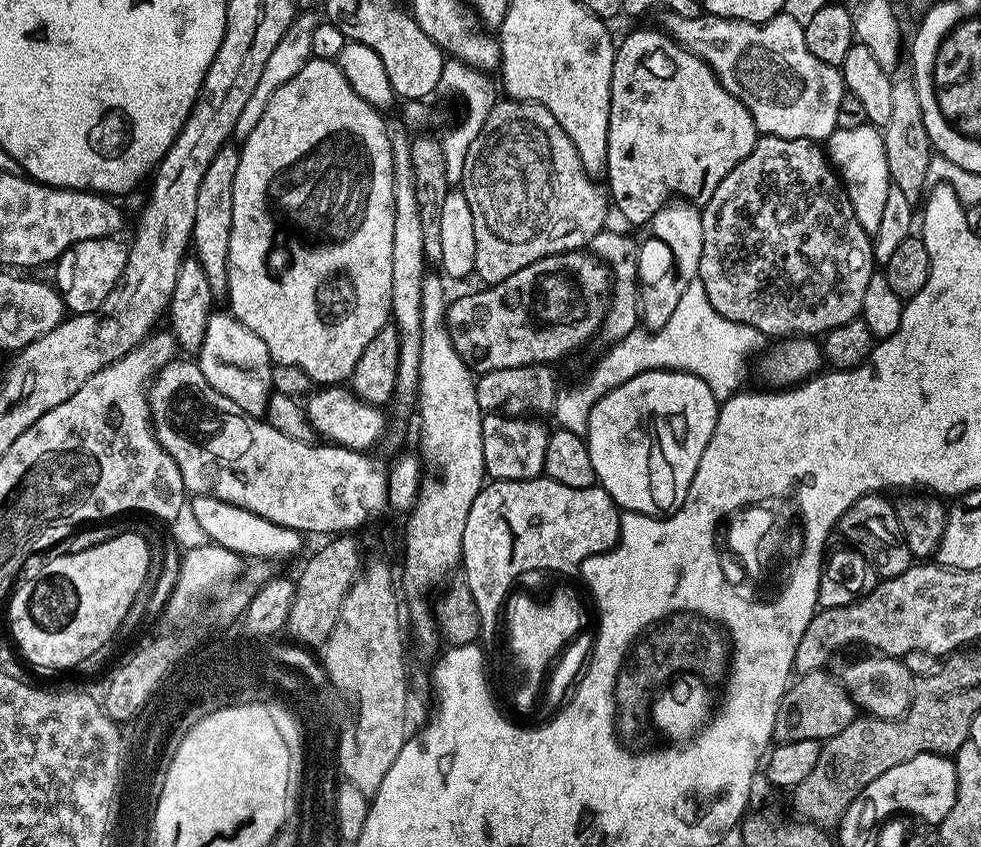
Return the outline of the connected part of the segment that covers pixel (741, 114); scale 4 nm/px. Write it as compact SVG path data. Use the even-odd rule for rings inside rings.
M659 27L656 28L640 28L637 32L630 33L624 41L616 44L614 74L610 86L610 130L608 131L608 170L606 173L608 184L606 183L606 188L610 193L610 200L615 211L617 208L630 223L637 224L637 226L643 226L650 218L654 218L654 214L658 214L658 210L675 197L672 196L675 192L680 195L677 197L697 206L707 204L714 190L718 190L718 182L722 182L722 178L726 178L726 174L730 174L730 170L734 170L734 166L738 166L738 162L742 162L742 158L746 158L750 150L754 150L758 139L758 129L750 110L746 110L746 106L742 106L742 102L738 102L734 94L730 94L720 85L707 62L695 56L690 50L686 50L667 32Z

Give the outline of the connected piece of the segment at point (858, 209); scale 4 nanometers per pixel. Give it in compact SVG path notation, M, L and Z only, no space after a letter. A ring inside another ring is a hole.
M869 123L850 129L836 127L826 141L826 155L836 175L840 177L840 183L844 185L850 206L854 206L854 218L858 218L862 230L874 234L882 222L886 194L893 188L886 166L883 131L873 128Z

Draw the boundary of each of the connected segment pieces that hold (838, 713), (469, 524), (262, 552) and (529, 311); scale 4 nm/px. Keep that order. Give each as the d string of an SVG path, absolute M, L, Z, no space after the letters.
M828 670L805 672L799 679L780 699L772 731L772 739L776 744L807 740L823 742L834 738L834 734L842 734L842 730L846 730L846 726L850 726L850 722L858 718L858 709L852 700L852 695L833 673L831 676Z
M547 478L535 480L494 480L485 483L480 489L474 506L470 506L470 515L466 517L466 530L462 534L463 579L468 581L471 590L476 588L476 580L482 580L484 568L496 564L508 564L506 570L512 572L517 581L525 574L536 574L541 570L553 572L555 569L570 567L575 569L588 556L599 552L608 552L615 548L620 540L620 518L622 512L617 508L614 498L605 488L575 488L562 486Z
M192 496L190 512L191 508L192 520L208 535L205 537L213 544L236 552L240 558L257 556L260 560L284 560L304 544L305 537L293 528L278 526L250 510L242 510L242 506L222 502L213 496Z
M587 250L559 252L530 266L522 266L518 274L510 274L497 284L481 287L481 292L460 296L448 305L448 333L454 350L473 373L493 372L507 368L524 368L528 364L555 365L555 360L576 352L588 339L599 333L606 318L608 300L612 296L612 273L604 261Z

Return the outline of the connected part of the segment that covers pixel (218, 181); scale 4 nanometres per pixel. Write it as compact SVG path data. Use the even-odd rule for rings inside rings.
M235 143L225 144L218 154L214 154L202 183L198 185L198 207L194 210L194 230L191 247L194 259L206 270L213 297L228 295L228 255L230 254L230 230L234 226L234 174L238 174L240 148Z

